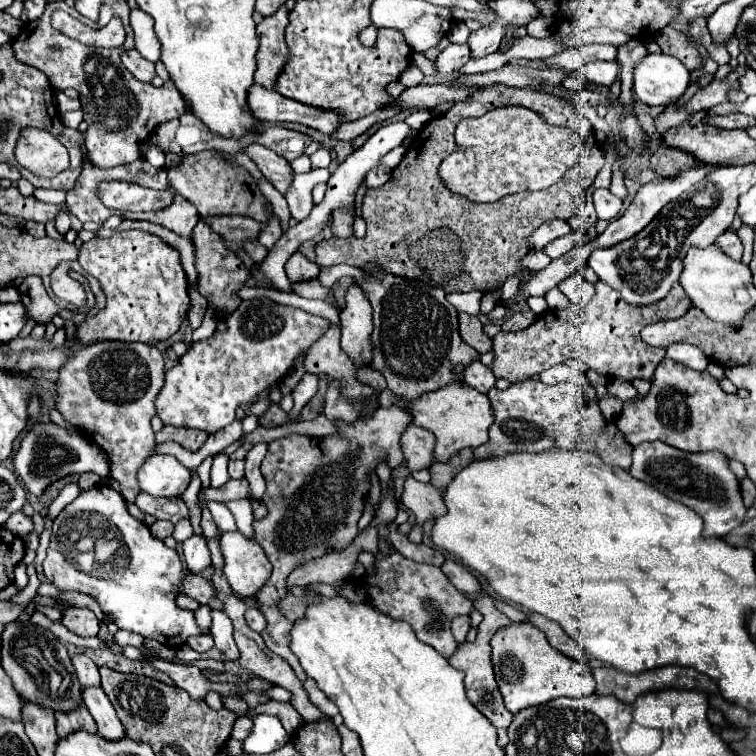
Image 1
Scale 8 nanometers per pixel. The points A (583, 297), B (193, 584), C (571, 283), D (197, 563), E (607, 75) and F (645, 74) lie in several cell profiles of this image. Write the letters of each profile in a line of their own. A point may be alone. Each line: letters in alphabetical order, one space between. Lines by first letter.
A C
B
D
E
F

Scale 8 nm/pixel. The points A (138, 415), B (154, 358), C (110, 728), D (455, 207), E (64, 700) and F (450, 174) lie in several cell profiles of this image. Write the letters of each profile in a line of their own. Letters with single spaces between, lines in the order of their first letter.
A B
C
D
E
F

